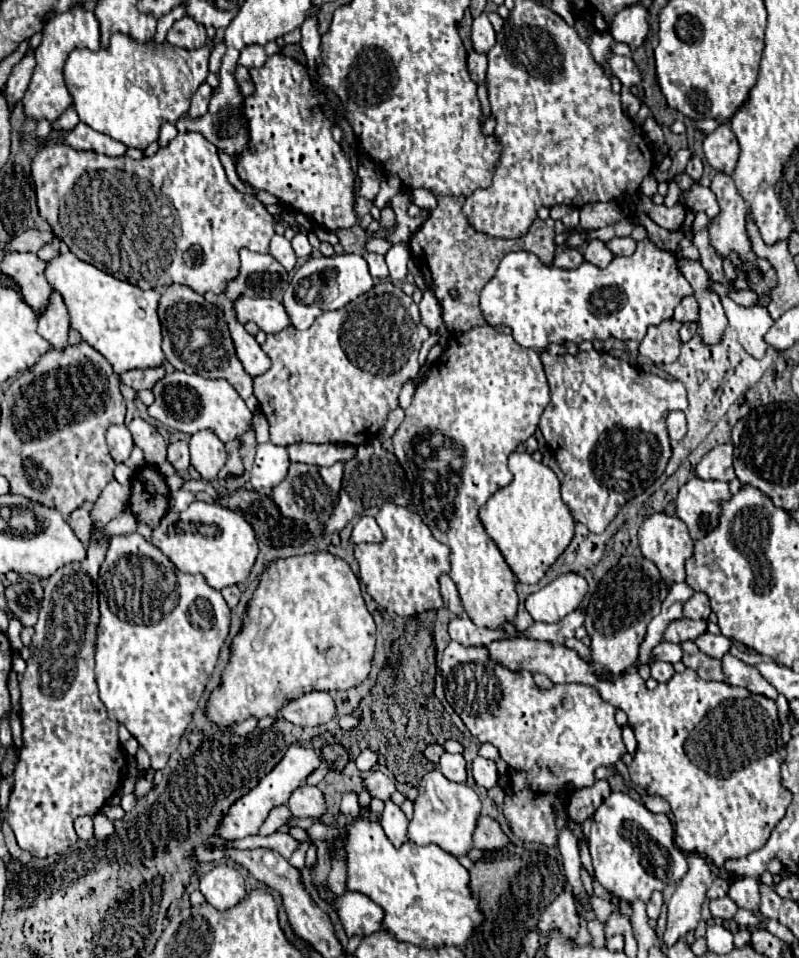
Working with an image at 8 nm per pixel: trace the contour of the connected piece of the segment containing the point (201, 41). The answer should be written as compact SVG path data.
M183 16L167 32L167 42L185 50L197 50L207 44L207 32L203 24L195 22L191 16Z

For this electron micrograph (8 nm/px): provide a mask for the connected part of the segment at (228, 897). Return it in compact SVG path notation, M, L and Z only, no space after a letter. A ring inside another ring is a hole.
M219 864L201 878L199 890L211 906L217 910L229 910L245 898L245 880L237 868Z

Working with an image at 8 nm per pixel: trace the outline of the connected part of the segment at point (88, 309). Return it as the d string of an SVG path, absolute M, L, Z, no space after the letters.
M69 250L61 252L47 264L47 282L63 296L69 310L71 328L79 330L81 338L101 352L113 366L115 374L139 368L157 368L167 362L161 342L161 322L157 316L159 290L141 290L129 282L117 280L95 266L81 262Z

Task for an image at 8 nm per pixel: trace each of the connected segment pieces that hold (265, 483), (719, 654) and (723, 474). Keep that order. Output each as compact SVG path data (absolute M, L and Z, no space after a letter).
M273 442L259 444L255 454L255 464L251 470L251 486L259 492L263 488L277 486L289 470L291 460L287 458L285 446L275 446Z
M703 632L697 640L695 640L695 644L699 646L699 650L703 650L705 654L709 654L711 658L723 658L727 652L729 652L729 648L731 648L731 640L729 638L725 638L723 634L711 634L711 632Z
M721 444L717 448L713 448L711 452L707 452L697 468L695 474L703 480L723 480L723 482L731 482L735 478L733 472L733 444Z

